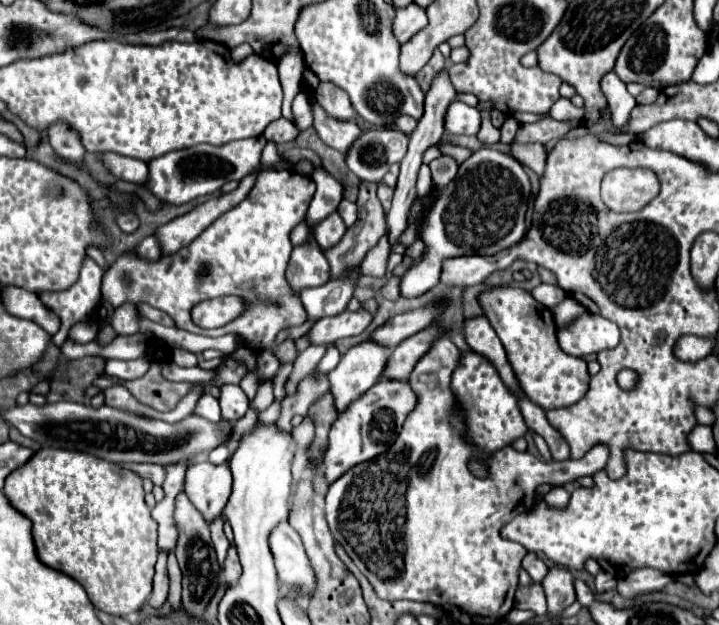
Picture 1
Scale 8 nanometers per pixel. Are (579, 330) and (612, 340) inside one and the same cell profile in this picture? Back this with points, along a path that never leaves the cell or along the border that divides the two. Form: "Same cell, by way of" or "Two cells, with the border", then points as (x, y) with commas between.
Same cell, by way of (595, 335)

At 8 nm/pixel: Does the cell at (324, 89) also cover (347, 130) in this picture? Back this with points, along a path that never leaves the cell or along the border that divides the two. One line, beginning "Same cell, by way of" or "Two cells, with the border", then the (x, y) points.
Two cells, with the border (312, 97), (318, 102), (318, 105), (322, 106), (322, 109), (324, 109), (324, 111), (328, 114), (328, 117), (332, 117), (333, 120), (354, 120)

